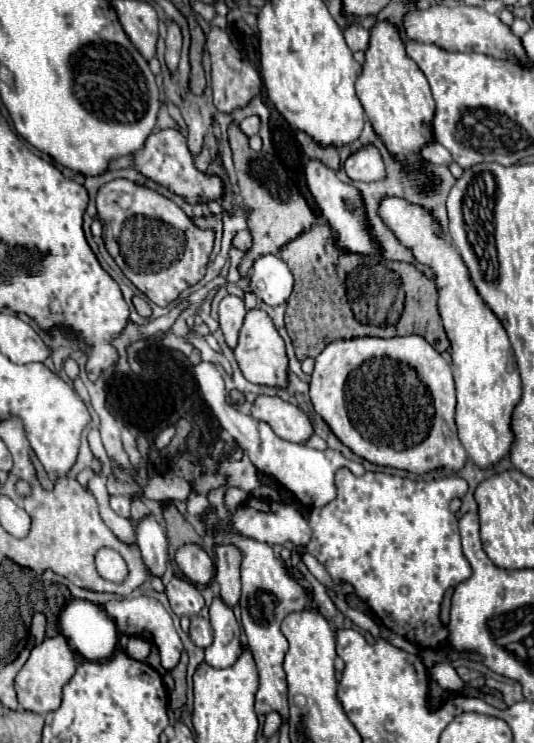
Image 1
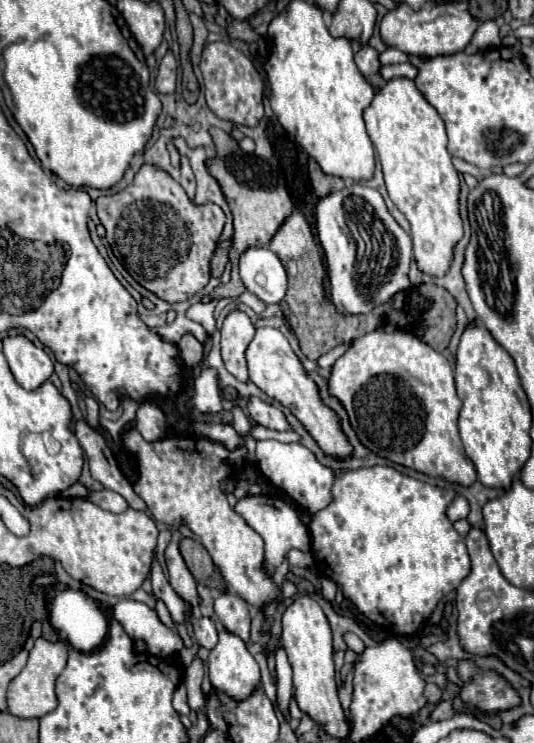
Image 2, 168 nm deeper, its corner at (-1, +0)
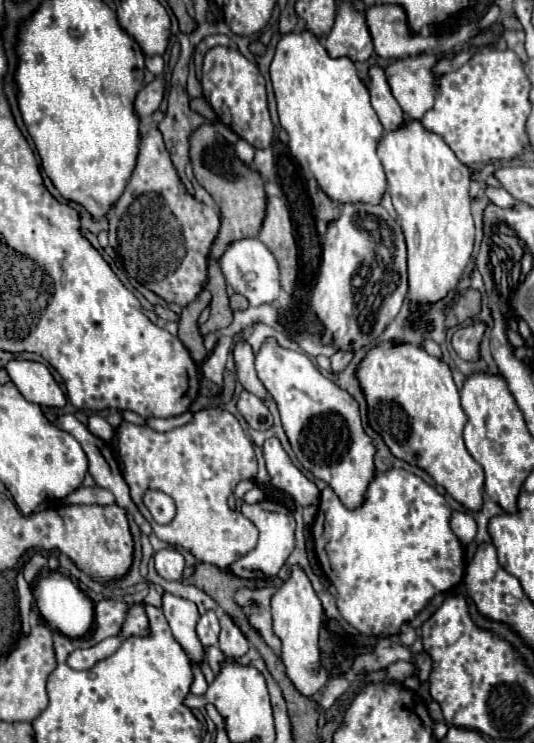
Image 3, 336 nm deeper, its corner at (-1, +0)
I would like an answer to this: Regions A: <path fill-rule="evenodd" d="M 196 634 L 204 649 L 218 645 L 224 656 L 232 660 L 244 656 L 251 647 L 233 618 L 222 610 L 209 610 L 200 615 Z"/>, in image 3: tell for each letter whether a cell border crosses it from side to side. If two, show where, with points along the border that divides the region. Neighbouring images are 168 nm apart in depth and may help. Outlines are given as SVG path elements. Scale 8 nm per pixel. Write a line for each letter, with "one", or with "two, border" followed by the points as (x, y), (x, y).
A: two, border (217, 610), (219, 623), (218, 644)

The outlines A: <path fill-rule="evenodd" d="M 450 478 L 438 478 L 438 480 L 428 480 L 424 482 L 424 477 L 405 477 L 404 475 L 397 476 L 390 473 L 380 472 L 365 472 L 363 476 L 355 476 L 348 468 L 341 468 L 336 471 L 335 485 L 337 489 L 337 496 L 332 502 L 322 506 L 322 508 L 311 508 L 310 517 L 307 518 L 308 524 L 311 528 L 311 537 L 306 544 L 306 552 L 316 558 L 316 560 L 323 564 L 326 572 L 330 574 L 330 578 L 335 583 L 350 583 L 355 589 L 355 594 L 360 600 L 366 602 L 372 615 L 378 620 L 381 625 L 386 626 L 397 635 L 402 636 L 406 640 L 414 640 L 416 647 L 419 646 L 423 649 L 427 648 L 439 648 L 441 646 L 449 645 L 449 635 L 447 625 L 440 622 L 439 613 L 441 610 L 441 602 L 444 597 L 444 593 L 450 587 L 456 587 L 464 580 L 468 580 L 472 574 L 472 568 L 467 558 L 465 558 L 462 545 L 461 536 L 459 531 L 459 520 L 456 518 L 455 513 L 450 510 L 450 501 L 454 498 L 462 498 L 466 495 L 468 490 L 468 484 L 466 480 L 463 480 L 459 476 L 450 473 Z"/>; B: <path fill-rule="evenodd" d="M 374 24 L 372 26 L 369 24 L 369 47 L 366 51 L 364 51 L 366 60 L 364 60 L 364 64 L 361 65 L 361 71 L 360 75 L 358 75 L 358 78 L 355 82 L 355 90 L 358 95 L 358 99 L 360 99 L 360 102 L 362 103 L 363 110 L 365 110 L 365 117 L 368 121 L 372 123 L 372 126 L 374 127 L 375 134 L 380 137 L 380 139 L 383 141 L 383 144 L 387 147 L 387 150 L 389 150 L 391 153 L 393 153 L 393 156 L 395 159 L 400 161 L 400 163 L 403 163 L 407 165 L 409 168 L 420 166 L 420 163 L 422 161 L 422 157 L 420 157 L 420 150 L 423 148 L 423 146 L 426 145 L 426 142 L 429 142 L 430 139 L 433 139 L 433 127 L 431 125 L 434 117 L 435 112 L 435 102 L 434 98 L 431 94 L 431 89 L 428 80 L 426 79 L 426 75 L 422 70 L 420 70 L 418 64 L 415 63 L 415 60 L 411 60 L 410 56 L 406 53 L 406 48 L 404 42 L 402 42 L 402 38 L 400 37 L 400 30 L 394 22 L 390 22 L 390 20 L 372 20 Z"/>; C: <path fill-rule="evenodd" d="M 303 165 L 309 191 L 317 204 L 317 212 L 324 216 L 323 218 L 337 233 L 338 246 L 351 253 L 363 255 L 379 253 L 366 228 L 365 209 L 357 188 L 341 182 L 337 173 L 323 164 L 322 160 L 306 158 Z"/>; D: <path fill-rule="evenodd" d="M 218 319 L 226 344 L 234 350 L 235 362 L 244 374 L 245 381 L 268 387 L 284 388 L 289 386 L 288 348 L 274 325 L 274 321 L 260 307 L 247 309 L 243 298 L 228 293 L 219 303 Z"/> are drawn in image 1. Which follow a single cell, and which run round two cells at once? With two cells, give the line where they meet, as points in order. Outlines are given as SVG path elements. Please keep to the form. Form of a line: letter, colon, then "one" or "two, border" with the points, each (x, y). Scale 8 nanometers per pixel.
A: one
B: one
C: one
D: two, border (247, 309), (239, 328), (236, 345), (233, 349)

